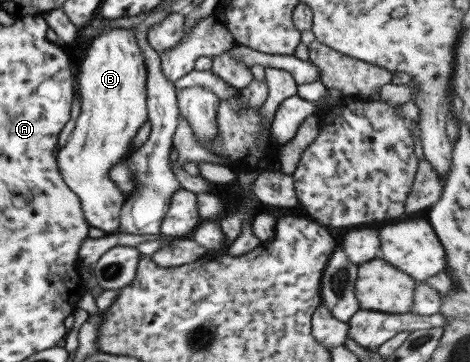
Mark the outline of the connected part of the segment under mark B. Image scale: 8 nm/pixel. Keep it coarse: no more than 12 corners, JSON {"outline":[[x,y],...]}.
{"outline":[[130,29],[86,43],[79,113],[55,157],[88,226],[118,231],[107,177],[147,117]]}

